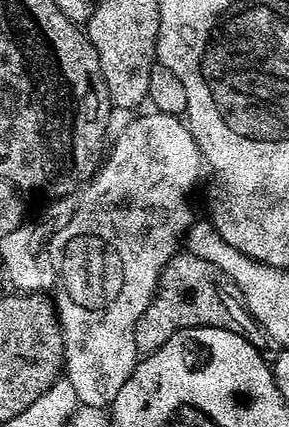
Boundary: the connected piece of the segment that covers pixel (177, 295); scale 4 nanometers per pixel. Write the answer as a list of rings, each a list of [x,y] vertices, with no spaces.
[[[180,250],[167,259],[159,274],[159,284],[155,296],[149,302],[145,314],[135,323],[135,345],[141,354],[155,352],[173,334],[182,328],[220,328],[243,336],[258,352],[267,354],[272,351],[273,341],[268,332],[249,314],[235,283],[213,266],[205,258],[197,258],[193,253]]]

